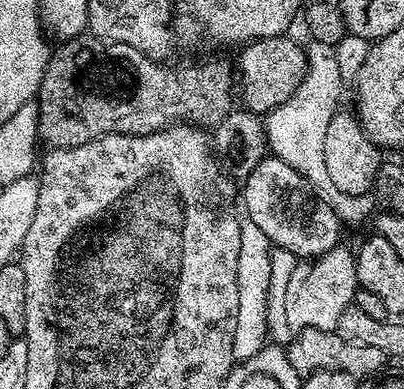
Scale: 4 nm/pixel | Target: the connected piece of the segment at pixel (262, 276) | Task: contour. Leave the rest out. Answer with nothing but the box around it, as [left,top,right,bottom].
[233,217,273,361]

